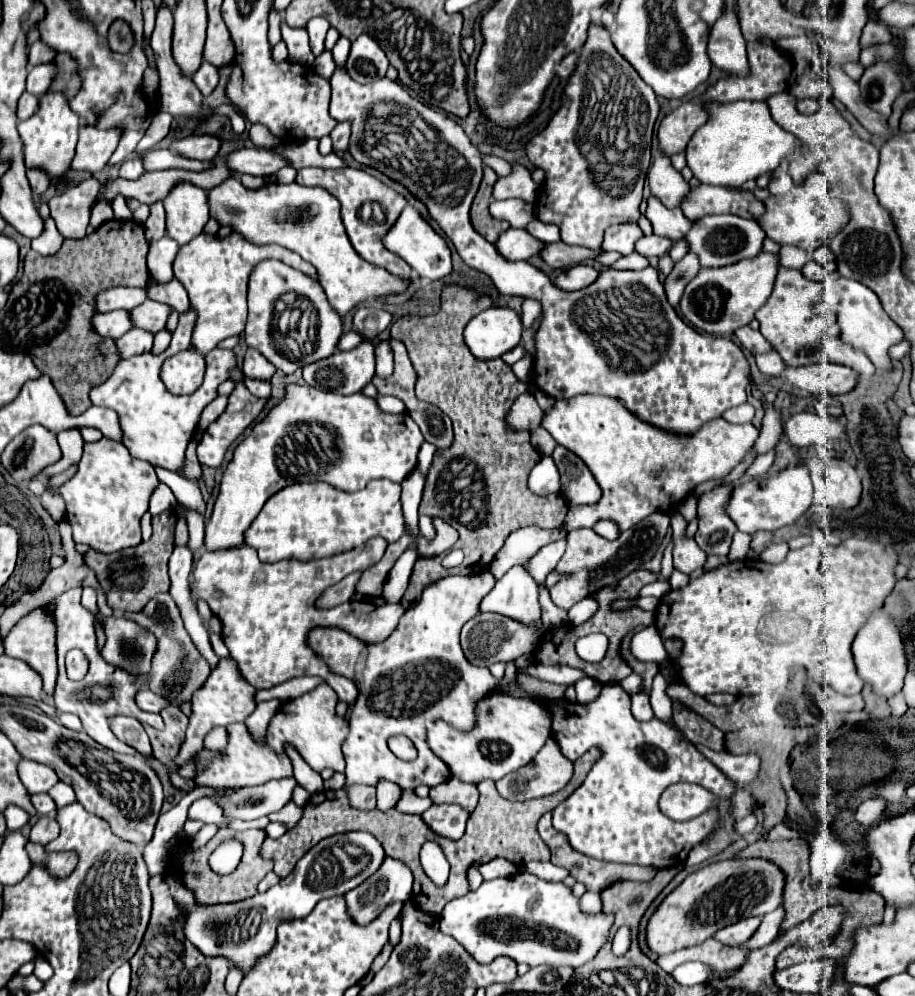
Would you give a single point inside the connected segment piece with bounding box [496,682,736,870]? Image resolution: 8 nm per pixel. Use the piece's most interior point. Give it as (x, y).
(613, 816)

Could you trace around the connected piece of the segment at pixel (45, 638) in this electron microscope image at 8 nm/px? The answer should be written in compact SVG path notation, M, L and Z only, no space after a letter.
M42 608L24 616L20 620L20 624L14 626L14 630L10 630L10 634L4 638L4 650L6 650L8 656L24 660L30 668L34 668L42 678L42 692L46 696L52 696L54 682L56 682L56 676L58 676L56 650L54 650L54 622Z

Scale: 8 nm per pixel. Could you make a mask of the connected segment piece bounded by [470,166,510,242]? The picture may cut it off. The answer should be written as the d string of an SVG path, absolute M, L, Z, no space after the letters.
M484 166L484 176L482 176L482 182L480 182L480 188L474 196L474 202L472 202L472 210L470 210L470 218L472 218L472 226L474 230L484 236L486 240L492 240L496 242L498 236L510 226L506 220L496 220L490 216L488 212L488 200L490 200L490 194L492 194L492 186L496 182L496 172L488 166Z

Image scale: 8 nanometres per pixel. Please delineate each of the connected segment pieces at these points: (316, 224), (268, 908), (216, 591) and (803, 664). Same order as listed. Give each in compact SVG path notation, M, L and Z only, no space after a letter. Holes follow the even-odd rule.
M230 176L230 178L226 178L226 182L208 190L208 206L210 206L210 218L214 218L220 226L230 226L232 232L242 234L248 242L278 244L278 246L288 248L290 252L296 252L306 262L310 262L318 272L318 282L324 286L328 300L332 302L332 306L336 308L336 312L340 316L348 314L350 310L354 310L358 304L362 304L366 300L384 300L390 294L404 294L408 290L408 286L412 284L412 278L394 276L386 268L366 262L350 246L350 240L346 236L346 230L344 230L342 218L340 218L340 202L324 188L306 188L306 186L298 186L296 182L292 182L292 184L268 182L266 186L258 188L258 190L248 190L246 186L242 186L242 182L238 178Z
M346 832L320 840L306 856L302 856L292 874L280 880L270 890L228 904L200 904L194 892L182 884L176 874L166 876L172 898L180 910L182 934L206 956L222 956L236 966L244 976L250 974L258 958L266 956L276 944L276 930L282 922L304 918L316 902L332 896L342 896L362 884L372 870L378 870L386 854L380 842L366 832Z
M370 538L360 548L352 548L338 556L322 560L310 560L306 564L298 560L264 564L256 558L256 550L250 546L236 546L214 552L206 550L198 558L190 582L192 600L194 602L204 600L210 606L210 610L222 620L224 644L228 646L232 658L238 662L242 676L258 690L254 694L254 702L272 698L290 700L302 696L314 686L318 686L322 682L320 678L324 678L332 686L340 702L346 702L350 706L356 700L358 690L354 682L338 674L332 674L328 666L308 648L306 634L314 626L342 626L366 642L378 642L390 636L390 632L400 620L400 604L384 604L384 606L370 604L370 610L368 602L346 602L330 610L314 608L314 600L324 588L340 582L352 572L358 570L364 572L370 566L374 566L382 558L386 546L388 542L384 538ZM306 676L320 676L320 678L306 678Z
M848 538L836 548L828 544L824 548L816 548L810 544L800 550L790 550L786 560L774 566L754 558L744 558L692 578L688 586L664 594L664 602L660 602L660 606L656 608L656 628L662 632L662 638L682 640L682 650L676 658L672 658L670 664L674 680L688 686L698 696L714 692L754 696L770 684L776 688L784 688L790 682L790 670L794 666L800 666L812 680L828 684L840 694L858 694L864 684L856 674L850 646L858 628L870 618L874 610L882 608L884 598L892 592L896 584L896 562L898 556L894 554L894 550L890 550L890 546L878 546L878 542ZM774 610L796 612L808 622L808 632L792 642L782 644L760 640L758 622L762 616Z

